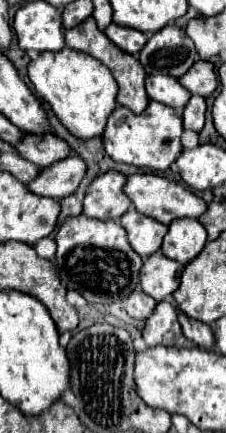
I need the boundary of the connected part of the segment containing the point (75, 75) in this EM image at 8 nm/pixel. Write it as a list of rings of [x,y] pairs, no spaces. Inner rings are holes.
[[[73,48],[59,52],[43,52],[29,64],[29,80],[39,98],[49,102],[61,124],[77,138],[101,136],[109,114],[117,108],[117,82],[99,60],[89,54],[79,54]]]

